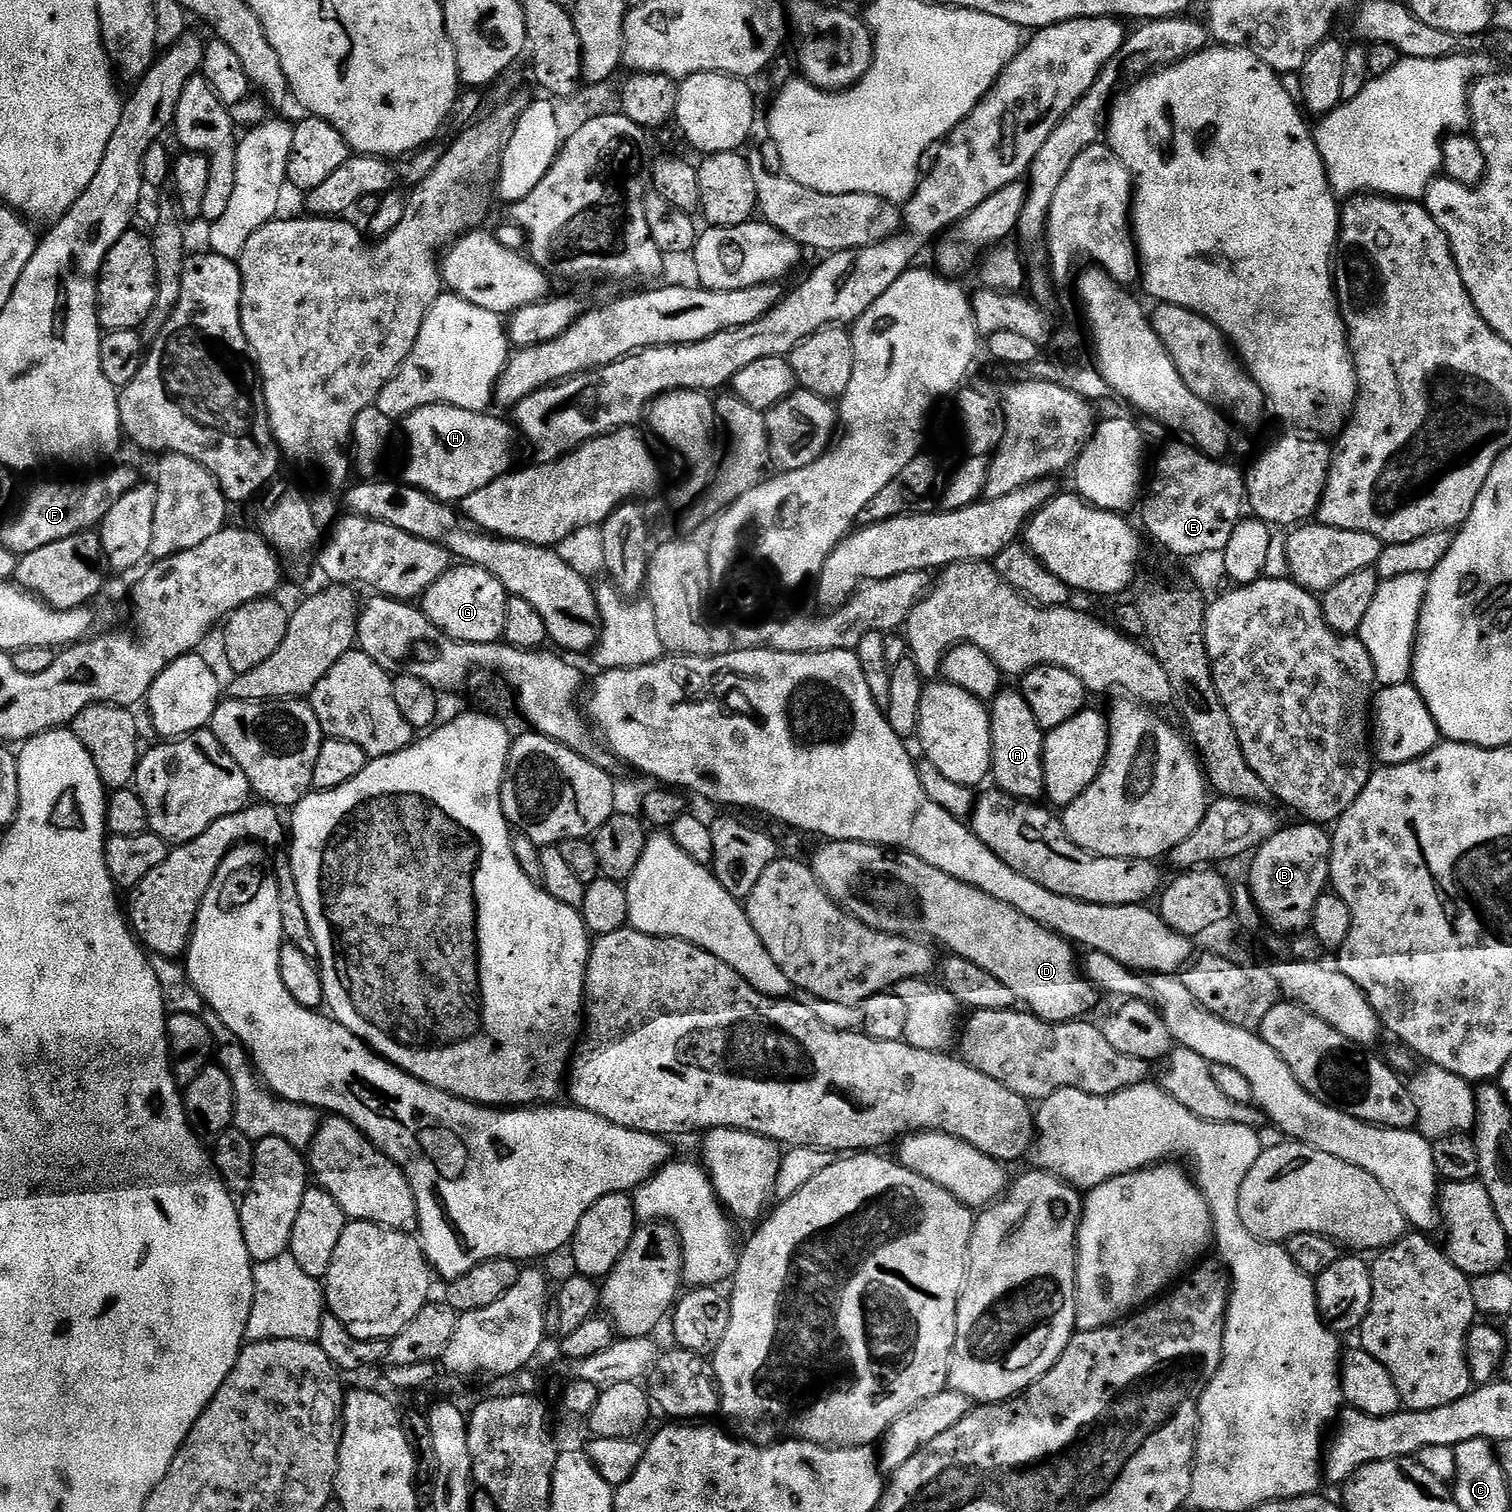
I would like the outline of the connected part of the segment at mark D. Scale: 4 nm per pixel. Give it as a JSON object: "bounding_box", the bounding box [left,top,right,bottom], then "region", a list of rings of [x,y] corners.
{"bounding_box":[810,840,1098,1024],"region":[[[834,840],[821,843],[821,845],[821,848],[813,854],[812,860],[810,859],[812,873],[818,878],[822,890],[828,892],[828,897],[835,904],[839,904],[851,916],[858,917],[864,924],[868,924],[871,928],[877,928],[880,932],[888,932],[891,936],[910,936],[913,938],[925,936],[929,941],[935,942],[937,945],[945,944],[948,947],[947,951],[951,955],[966,958],[970,962],[974,962],[974,966],[982,966],[982,970],[994,974],[994,978],[998,978],[998,982],[1002,982],[1002,986],[1006,986],[1006,990],[1010,990],[1013,1001],[1020,1003],[1021,1000],[1024,1003],[1021,1005],[1027,1011],[1033,1012],[1038,1018],[1042,1018],[1051,1024],[1065,1024],[1068,1020],[1079,1020],[1087,1017],[1089,1015],[1087,1012],[1095,1006],[1098,992],[1091,981],[1088,980],[1088,977],[1085,976],[1081,965],[1079,963],[1076,965],[1077,949],[1064,937],[1058,935],[1057,932],[1050,931],[1046,926],[1042,926],[1038,922],[1026,918],[1018,910],[1014,910],[1014,906],[1006,906],[1006,902],[998,902],[998,898],[990,898],[990,894],[982,894],[982,890],[950,878],[950,874],[922,862],[922,858],[918,858],[913,852],[902,852],[895,848],[885,848],[882,844],[863,844],[853,840]]]}

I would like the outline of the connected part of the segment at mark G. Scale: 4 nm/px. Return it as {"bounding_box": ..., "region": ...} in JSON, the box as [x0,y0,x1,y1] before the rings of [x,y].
{"bounding_box":[422,563,508,644],"region":[[[461,563],[449,567],[434,586],[424,591],[422,611],[451,640],[461,640],[464,644],[495,644],[504,635],[508,597],[502,582],[498,582],[494,574],[473,564]]]}

